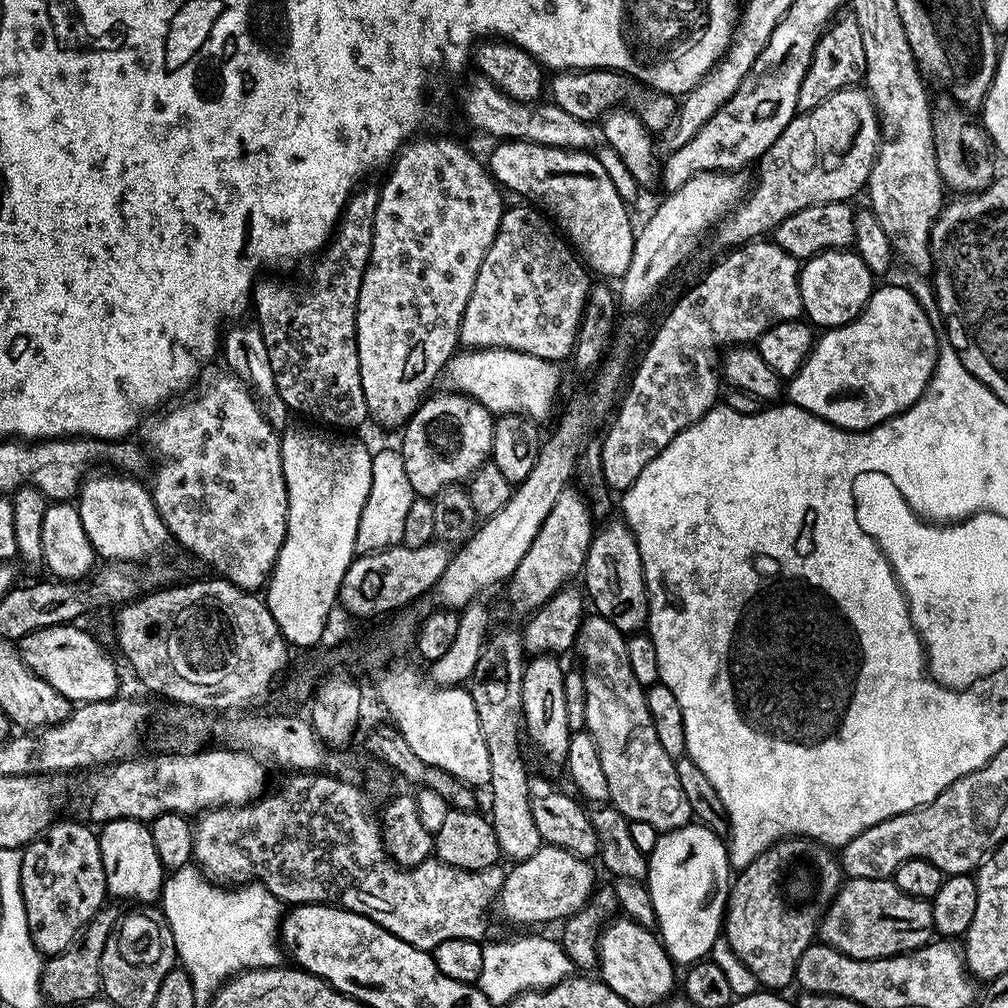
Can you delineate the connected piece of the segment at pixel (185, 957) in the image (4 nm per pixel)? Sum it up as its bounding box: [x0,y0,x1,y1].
[162,866,286,1006]

